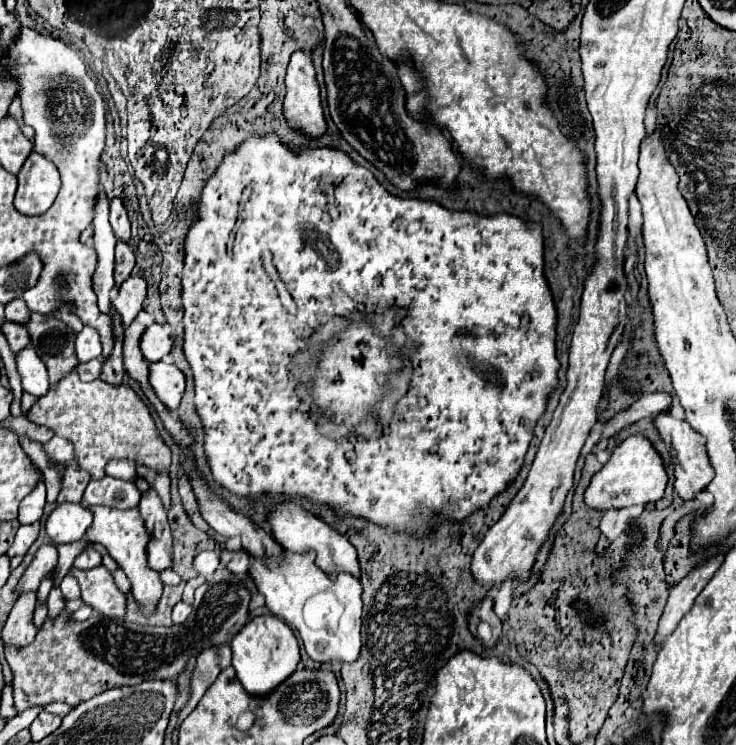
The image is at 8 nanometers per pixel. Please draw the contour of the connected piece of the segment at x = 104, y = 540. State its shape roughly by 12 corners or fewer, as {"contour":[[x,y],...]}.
{"contour":[[92,507],[86,539],[126,571],[152,615],[162,595],[146,561],[148,529],[134,509]]}

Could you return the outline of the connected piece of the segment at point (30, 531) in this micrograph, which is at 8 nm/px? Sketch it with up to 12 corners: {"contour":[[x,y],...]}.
{"contour":[[40,521],[20,525],[8,557],[26,555],[40,533]]}

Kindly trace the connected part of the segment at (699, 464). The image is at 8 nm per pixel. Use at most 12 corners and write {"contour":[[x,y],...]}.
{"contour":[[670,413],[654,423],[676,459],[674,489],[684,501],[714,477],[706,441]]}

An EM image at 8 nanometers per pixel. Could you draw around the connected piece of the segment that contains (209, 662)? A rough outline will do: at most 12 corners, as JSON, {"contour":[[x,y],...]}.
{"contour":[[230,645],[203,649],[190,679],[190,699],[178,725],[192,713],[218,673],[232,663]]}

